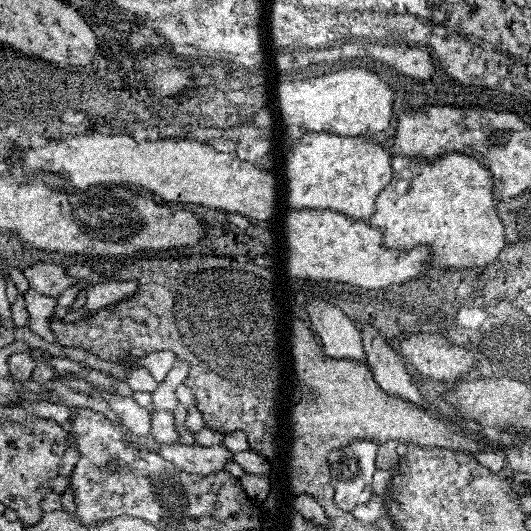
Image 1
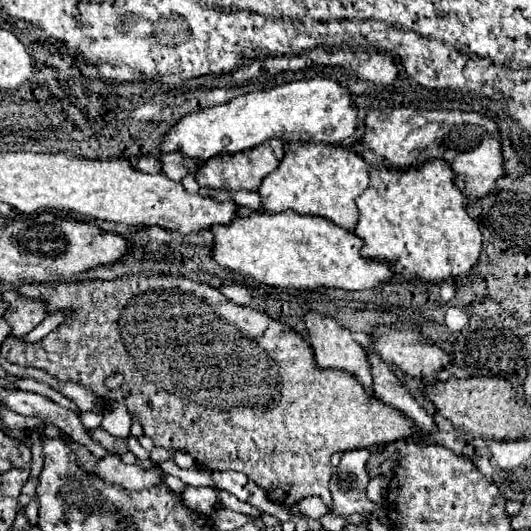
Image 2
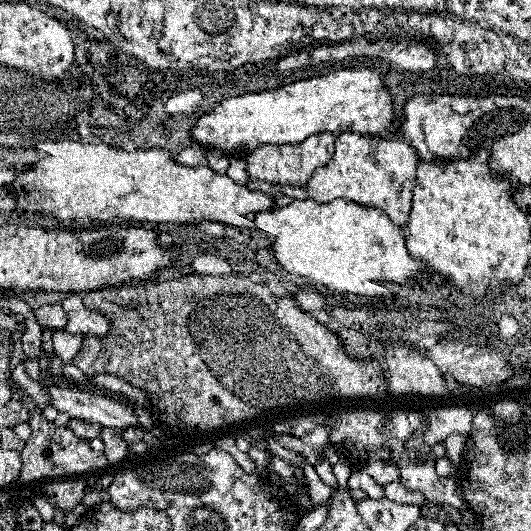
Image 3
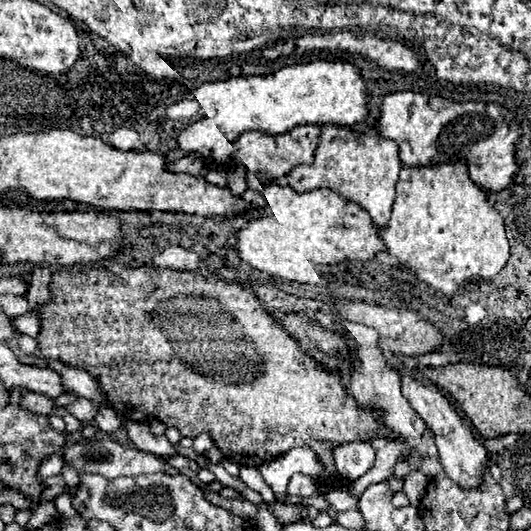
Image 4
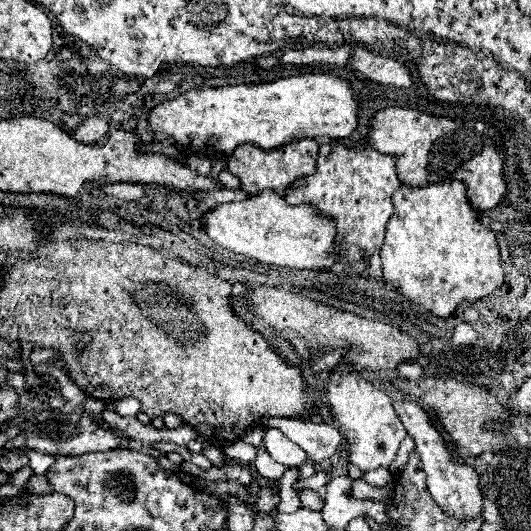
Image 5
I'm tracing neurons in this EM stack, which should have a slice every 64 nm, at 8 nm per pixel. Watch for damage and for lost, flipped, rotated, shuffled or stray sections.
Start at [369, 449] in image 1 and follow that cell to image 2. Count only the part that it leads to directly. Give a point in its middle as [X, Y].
[348, 482]

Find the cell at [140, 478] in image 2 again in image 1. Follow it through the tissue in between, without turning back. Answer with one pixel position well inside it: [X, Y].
[202, 460]

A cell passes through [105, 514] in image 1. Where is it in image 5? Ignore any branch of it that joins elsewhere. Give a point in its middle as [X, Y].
[138, 529]

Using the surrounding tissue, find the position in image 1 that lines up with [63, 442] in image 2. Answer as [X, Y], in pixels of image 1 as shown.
[106, 419]

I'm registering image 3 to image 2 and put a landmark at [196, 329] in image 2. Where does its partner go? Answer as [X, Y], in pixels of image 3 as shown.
[270, 334]

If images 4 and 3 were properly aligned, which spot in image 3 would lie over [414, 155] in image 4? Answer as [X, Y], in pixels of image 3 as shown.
[431, 158]

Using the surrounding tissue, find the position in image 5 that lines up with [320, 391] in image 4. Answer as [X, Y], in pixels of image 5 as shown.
[292, 377]

